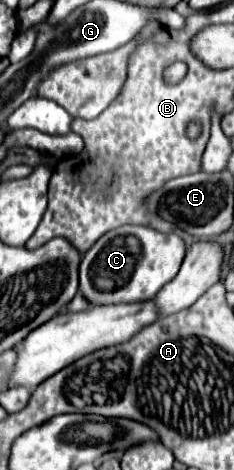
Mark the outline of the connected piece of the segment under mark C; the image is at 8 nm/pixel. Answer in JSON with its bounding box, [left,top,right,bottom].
[80,225,184,305]

